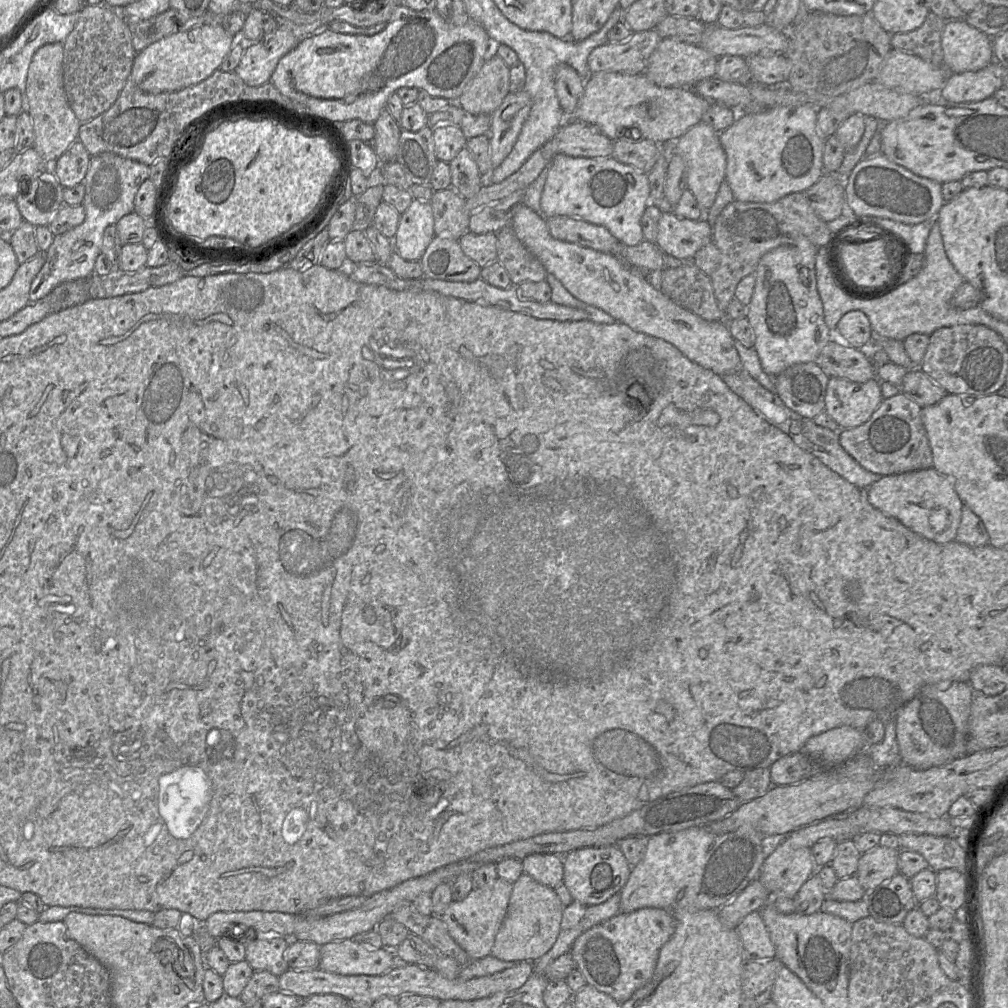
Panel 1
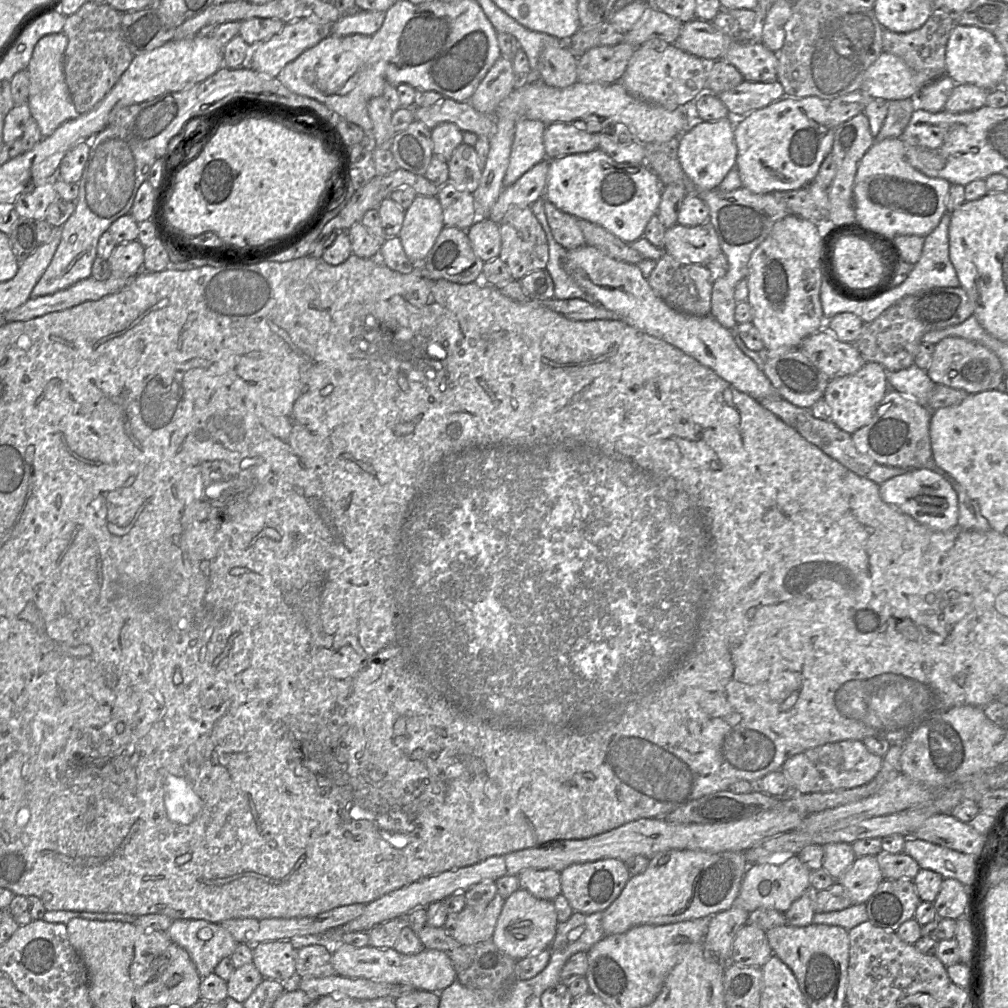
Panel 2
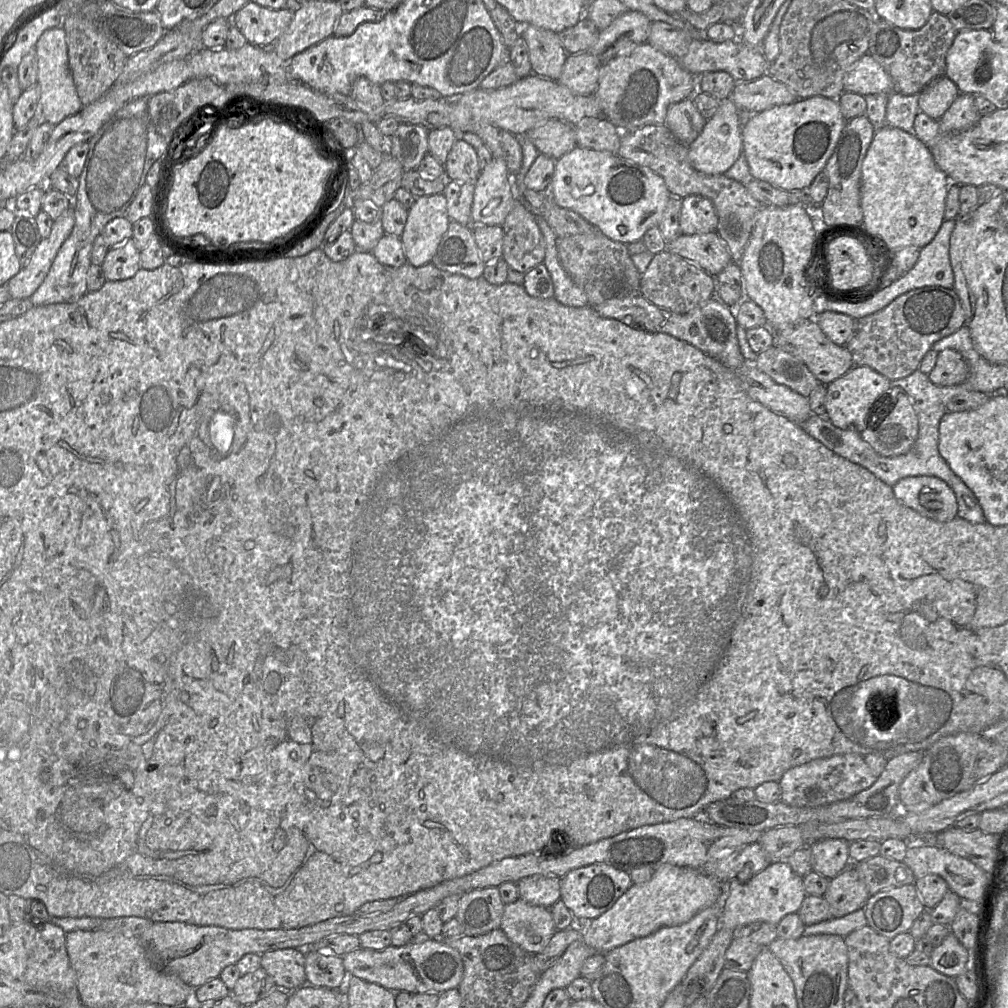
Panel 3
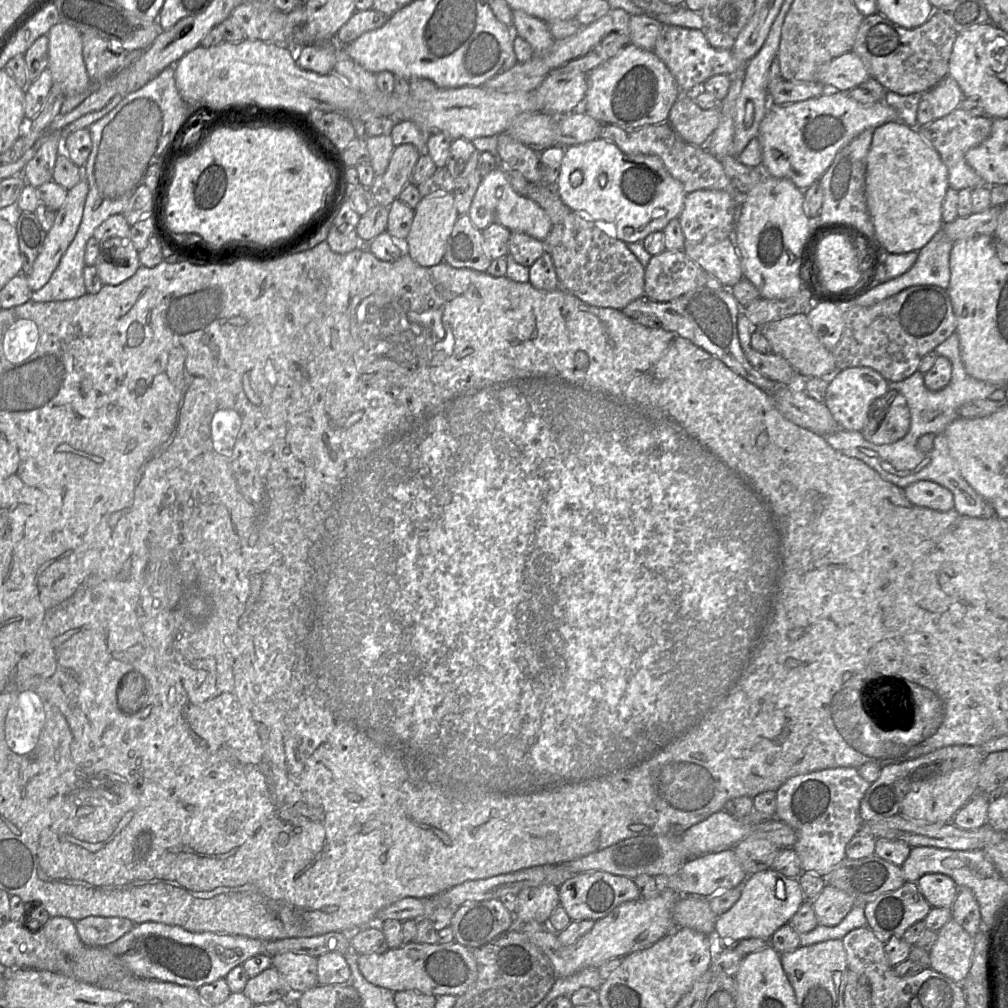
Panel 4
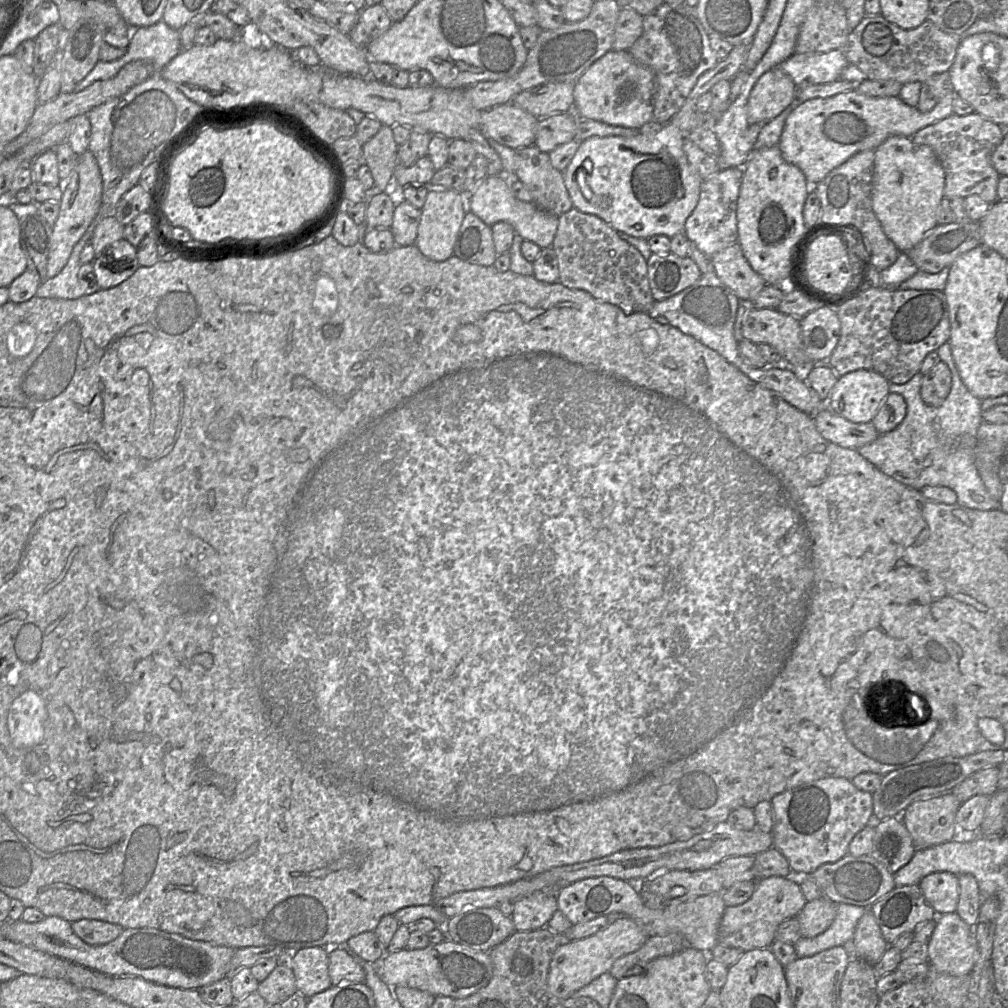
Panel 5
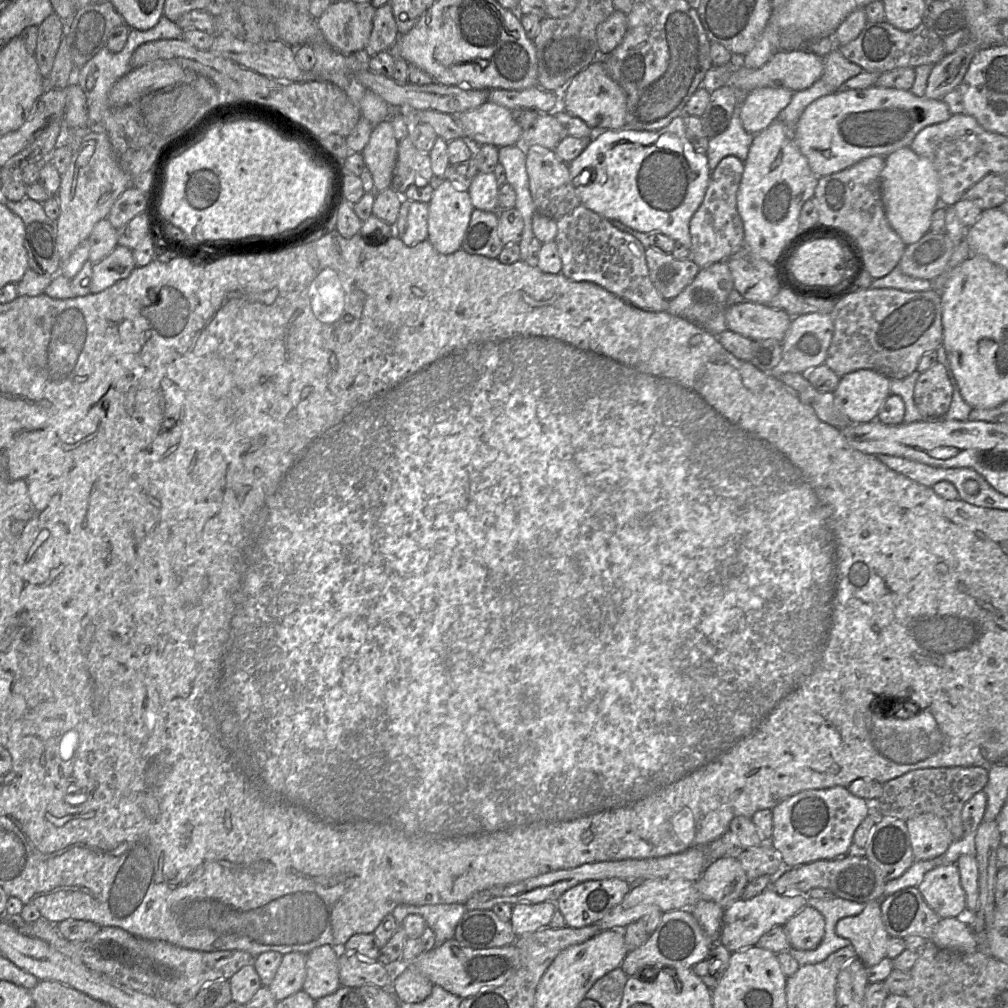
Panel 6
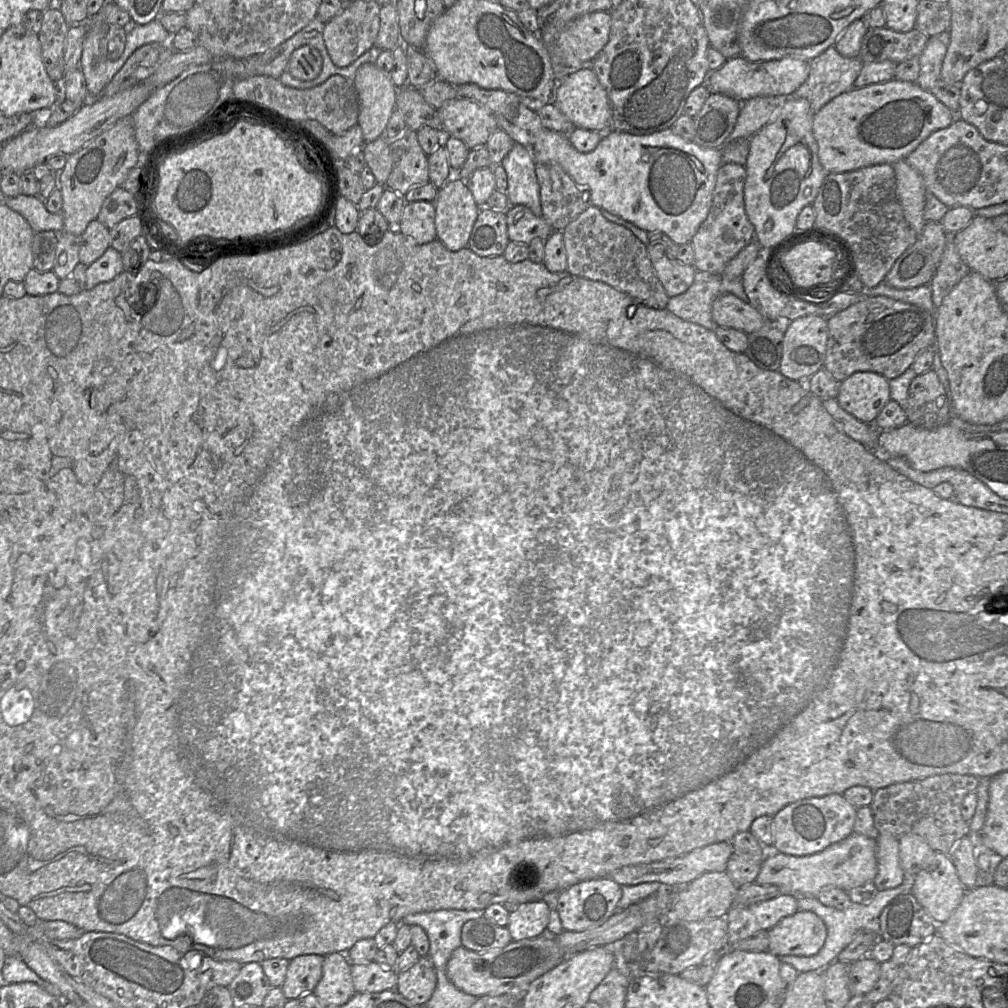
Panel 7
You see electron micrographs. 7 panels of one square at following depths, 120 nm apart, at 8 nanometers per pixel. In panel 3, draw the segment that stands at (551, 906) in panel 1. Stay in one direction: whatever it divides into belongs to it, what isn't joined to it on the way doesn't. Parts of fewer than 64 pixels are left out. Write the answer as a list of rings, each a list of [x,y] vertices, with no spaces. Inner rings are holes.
[[[518,898],[505,904],[500,929],[523,950],[541,953],[557,931],[551,909]]]

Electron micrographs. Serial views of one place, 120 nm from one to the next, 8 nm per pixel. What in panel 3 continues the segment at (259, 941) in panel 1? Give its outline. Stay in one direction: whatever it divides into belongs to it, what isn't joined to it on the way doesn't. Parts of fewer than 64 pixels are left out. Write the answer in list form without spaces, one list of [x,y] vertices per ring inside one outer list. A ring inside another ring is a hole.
[[[285,948],[265,952],[261,954],[260,964],[276,986],[287,992],[307,984],[304,949]]]

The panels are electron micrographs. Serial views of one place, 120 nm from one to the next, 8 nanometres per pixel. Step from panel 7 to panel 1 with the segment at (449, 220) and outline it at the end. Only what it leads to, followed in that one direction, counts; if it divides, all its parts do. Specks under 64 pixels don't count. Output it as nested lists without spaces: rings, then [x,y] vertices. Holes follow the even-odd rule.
[[[413,199],[408,209],[400,215],[397,232],[393,238],[394,251],[406,261],[420,261],[434,237],[434,217],[430,201]]]

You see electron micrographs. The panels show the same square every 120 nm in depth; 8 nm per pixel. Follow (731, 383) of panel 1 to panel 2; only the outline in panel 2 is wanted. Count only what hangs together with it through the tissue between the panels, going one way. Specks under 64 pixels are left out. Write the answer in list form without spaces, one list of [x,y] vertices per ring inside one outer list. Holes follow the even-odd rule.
[[[777,394],[763,398],[760,400],[760,403],[785,424],[795,429],[805,440],[822,450],[826,455],[838,461],[840,464],[858,476],[869,479],[878,485],[881,485],[885,481],[911,470],[885,466],[875,462],[872,458],[860,453],[852,440],[852,436],[849,433],[841,430],[831,420],[824,421],[815,418],[809,409],[795,406]]]

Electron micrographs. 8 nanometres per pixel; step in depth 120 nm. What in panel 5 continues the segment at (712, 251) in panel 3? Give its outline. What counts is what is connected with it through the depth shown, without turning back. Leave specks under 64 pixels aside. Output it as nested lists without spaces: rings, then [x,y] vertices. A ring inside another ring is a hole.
[[[738,242],[710,256],[713,270],[721,282],[743,302],[752,306],[757,294],[767,285],[753,270]]]

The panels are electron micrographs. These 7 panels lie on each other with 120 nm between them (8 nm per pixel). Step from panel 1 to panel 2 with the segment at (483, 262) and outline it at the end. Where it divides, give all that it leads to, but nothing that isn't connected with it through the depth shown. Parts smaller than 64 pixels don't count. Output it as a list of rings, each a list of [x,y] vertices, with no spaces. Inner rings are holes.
[[[479,217],[475,223],[467,229],[467,236],[475,254],[484,263],[499,257],[501,251],[499,224],[485,217]]]

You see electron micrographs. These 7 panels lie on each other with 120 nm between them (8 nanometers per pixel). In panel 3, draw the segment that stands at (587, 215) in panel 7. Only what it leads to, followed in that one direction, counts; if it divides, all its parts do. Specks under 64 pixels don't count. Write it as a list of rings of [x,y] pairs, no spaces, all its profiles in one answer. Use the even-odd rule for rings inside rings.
[[[595,231],[559,238],[557,250],[562,267],[586,294],[588,306],[596,307],[617,296],[639,293],[642,275],[636,269],[627,245]]]

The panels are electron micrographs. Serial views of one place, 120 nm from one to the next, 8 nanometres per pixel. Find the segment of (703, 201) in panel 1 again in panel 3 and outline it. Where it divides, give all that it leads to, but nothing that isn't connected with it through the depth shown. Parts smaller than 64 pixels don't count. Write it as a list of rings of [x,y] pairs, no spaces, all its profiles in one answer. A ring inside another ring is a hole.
[[[730,98],[720,101],[715,115],[707,120],[697,139],[688,145],[689,161],[695,170],[706,175],[724,174],[743,153],[741,113]]]

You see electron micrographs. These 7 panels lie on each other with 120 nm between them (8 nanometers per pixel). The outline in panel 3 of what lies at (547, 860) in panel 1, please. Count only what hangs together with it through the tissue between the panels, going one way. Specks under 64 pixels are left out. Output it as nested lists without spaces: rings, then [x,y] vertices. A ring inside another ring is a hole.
[[[531,875],[517,883],[520,898],[538,906],[551,908],[560,899],[560,878]]]

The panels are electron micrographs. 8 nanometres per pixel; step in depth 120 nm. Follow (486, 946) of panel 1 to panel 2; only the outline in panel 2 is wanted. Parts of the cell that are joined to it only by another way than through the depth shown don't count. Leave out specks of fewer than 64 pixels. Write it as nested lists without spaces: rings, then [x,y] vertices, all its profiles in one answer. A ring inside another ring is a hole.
[[[497,893],[483,911],[465,906],[458,913],[447,915],[445,931],[466,945],[492,939],[505,899]]]

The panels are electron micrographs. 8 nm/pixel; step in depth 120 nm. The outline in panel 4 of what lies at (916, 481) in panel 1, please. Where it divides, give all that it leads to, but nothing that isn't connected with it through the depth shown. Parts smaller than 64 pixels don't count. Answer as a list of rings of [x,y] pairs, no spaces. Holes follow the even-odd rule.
[[[928,480],[910,484],[904,488],[907,499],[914,505],[936,511],[950,511],[954,508],[954,497],[947,488]]]

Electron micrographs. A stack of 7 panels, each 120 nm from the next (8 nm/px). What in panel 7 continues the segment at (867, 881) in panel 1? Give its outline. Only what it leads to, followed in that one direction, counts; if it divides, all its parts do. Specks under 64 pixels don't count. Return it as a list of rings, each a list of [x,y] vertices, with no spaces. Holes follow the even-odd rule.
[[[796,911],[770,928],[768,936],[768,951],[778,957],[813,956],[824,945],[827,928],[814,912]]]

